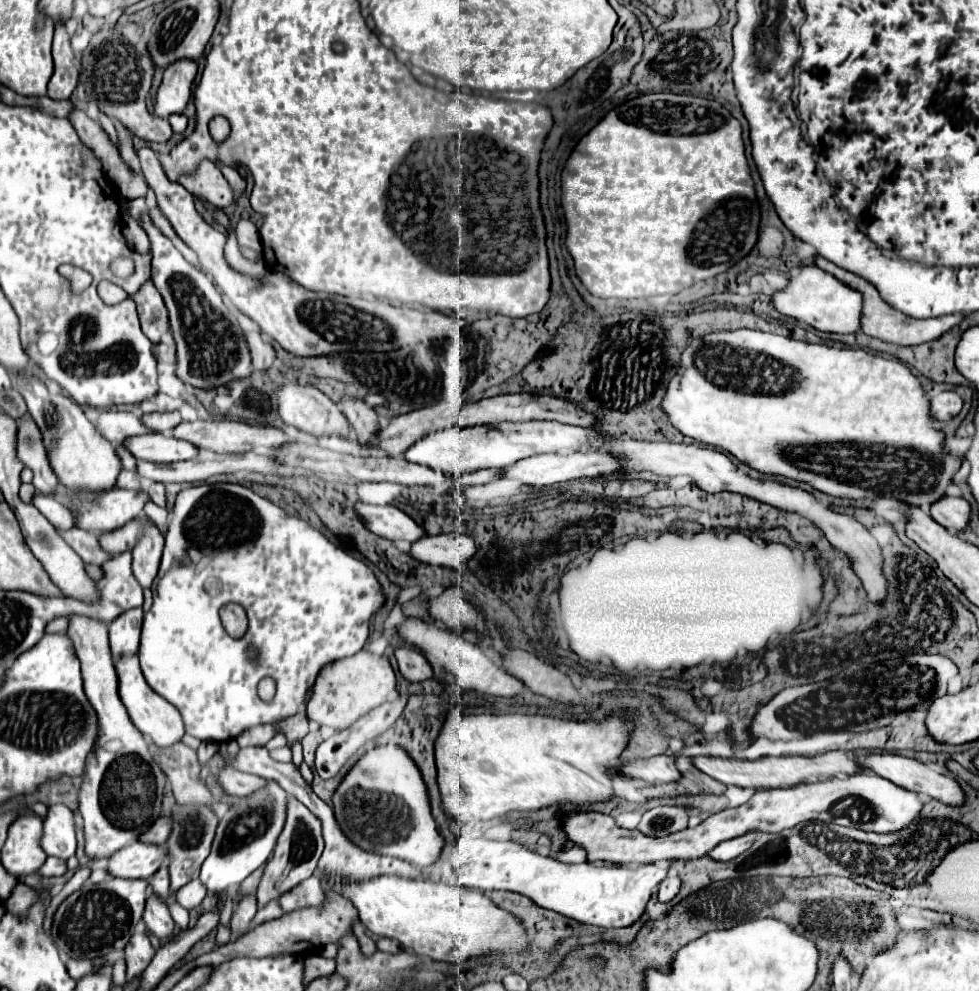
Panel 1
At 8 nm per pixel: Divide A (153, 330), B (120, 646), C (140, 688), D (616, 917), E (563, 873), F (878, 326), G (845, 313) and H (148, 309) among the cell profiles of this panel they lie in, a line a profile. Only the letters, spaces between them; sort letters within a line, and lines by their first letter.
A H
B
C
D E
F
G

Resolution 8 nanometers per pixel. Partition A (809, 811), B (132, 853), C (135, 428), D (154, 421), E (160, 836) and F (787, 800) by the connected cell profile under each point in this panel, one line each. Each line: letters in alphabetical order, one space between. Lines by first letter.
A F
B
C
D
E

